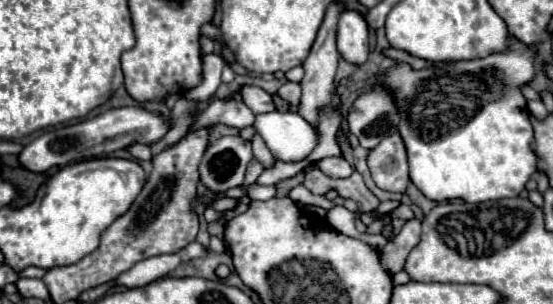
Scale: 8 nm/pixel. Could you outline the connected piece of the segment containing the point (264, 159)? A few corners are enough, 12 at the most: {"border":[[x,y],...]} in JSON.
{"border":[[254,135],[254,159],[264,169],[274,165],[270,149]]}

